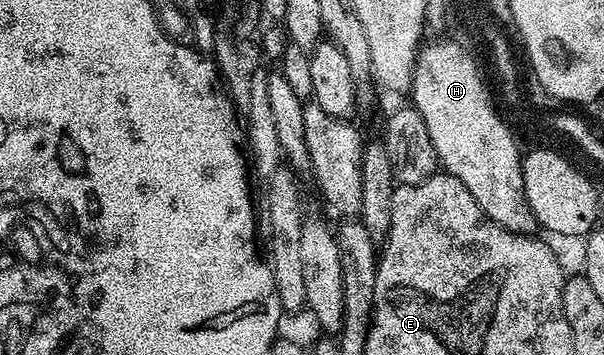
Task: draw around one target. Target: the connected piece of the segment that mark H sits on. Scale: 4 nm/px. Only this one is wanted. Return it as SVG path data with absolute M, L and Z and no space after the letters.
M428 40L421 47L416 69L412 71L411 96L411 107L422 114L430 142L434 142L439 167L458 178L474 194L474 202L498 226L511 232L535 233L538 225L526 202L522 182L522 151L504 125L501 113L484 104L484 92L480 92L480 80L476 80L468 56L454 42Z

